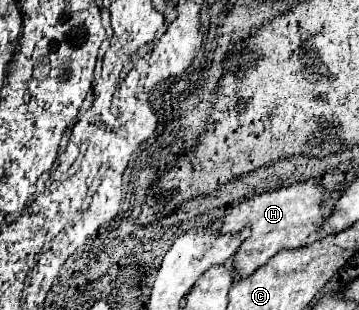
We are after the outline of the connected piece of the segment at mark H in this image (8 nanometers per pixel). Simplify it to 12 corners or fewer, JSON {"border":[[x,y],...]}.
{"border":[[315,181],[233,207],[219,233],[251,227],[233,273],[247,279],[307,245],[327,215]]}

